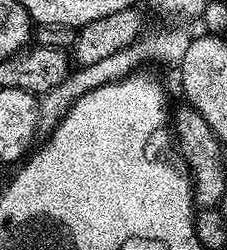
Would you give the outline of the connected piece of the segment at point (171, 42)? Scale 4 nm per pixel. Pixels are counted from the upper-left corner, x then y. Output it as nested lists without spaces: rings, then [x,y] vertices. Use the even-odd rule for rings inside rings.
[[[169,28],[167,30],[159,30],[157,32],[148,31],[139,37],[134,43],[130,44],[123,50],[119,50],[115,54],[111,54],[106,58],[101,58],[92,66],[76,67],[63,82],[59,82],[57,86],[39,97],[39,121],[37,122],[36,141],[45,142],[51,136],[53,129],[60,124],[61,118],[75,104],[77,98],[84,97],[89,90],[96,89],[97,86],[110,84],[113,81],[123,80],[124,77],[131,75],[134,70],[140,69],[143,62],[151,60],[153,62],[165,62],[171,66],[177,66],[185,53],[189,50],[193,36],[177,28]]]

